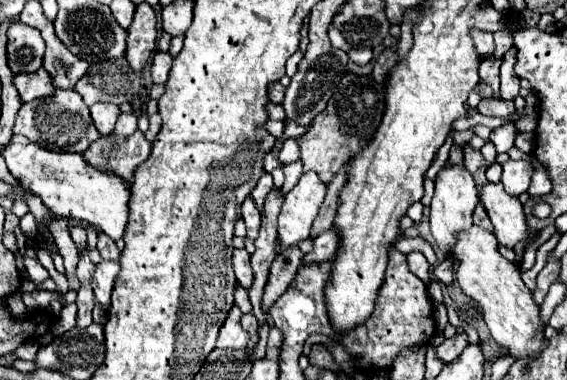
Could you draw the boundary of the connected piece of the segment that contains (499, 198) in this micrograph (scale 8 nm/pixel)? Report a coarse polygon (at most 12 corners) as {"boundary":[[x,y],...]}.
{"boundary":[[501,183],[481,189],[481,203],[501,247],[537,243],[523,203]]}

